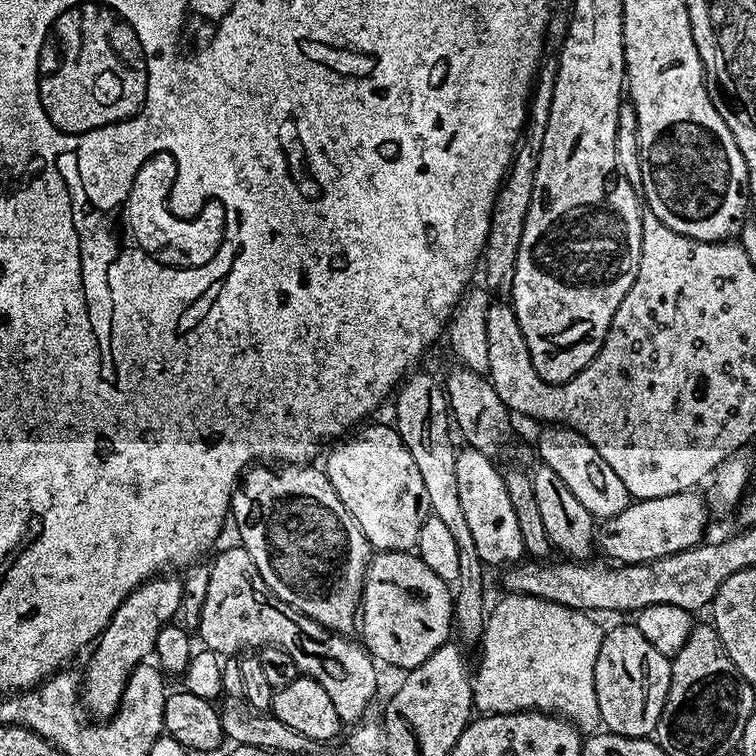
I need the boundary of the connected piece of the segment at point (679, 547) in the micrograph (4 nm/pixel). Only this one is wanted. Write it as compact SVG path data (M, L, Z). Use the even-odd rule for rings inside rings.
M689 490L670 494L666 498L637 500L628 504L622 514L603 521L598 532L599 551L604 551L609 561L622 565L645 564L696 547L705 539L704 527L710 517L705 497L698 493Z

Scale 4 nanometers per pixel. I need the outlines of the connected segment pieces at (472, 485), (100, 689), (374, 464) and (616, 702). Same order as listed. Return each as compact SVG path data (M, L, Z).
M469 447L457 451L456 458L459 501L462 502L463 515L477 546L478 558L485 566L511 566L523 561L526 553L522 530L518 530L518 518L514 515L514 506L510 506L510 494L506 494L506 482L501 469L492 465L493 457Z
M157 574L139 584L120 603L91 649L92 657L88 660L84 676L82 672L82 687L78 697L84 703L85 710L92 712L93 721L109 720L118 710L129 674L155 653L159 632L179 613L182 600L183 579L176 574Z
M372 423L357 427L347 438L333 443L332 453L329 454L328 461L322 464L322 468L327 472L328 481L334 486L338 498L342 498L342 506L350 510L350 518L354 518L373 549L382 552L407 552L415 549L418 534L422 534L422 526L430 515L425 483L422 482L421 471L418 470L413 455L403 444L396 428Z
M635 623L609 627L598 650L598 662L594 662L594 690L598 694L600 724L619 736L651 737L664 709L671 677L669 657L658 654L658 650L642 638L642 630L638 630Z

